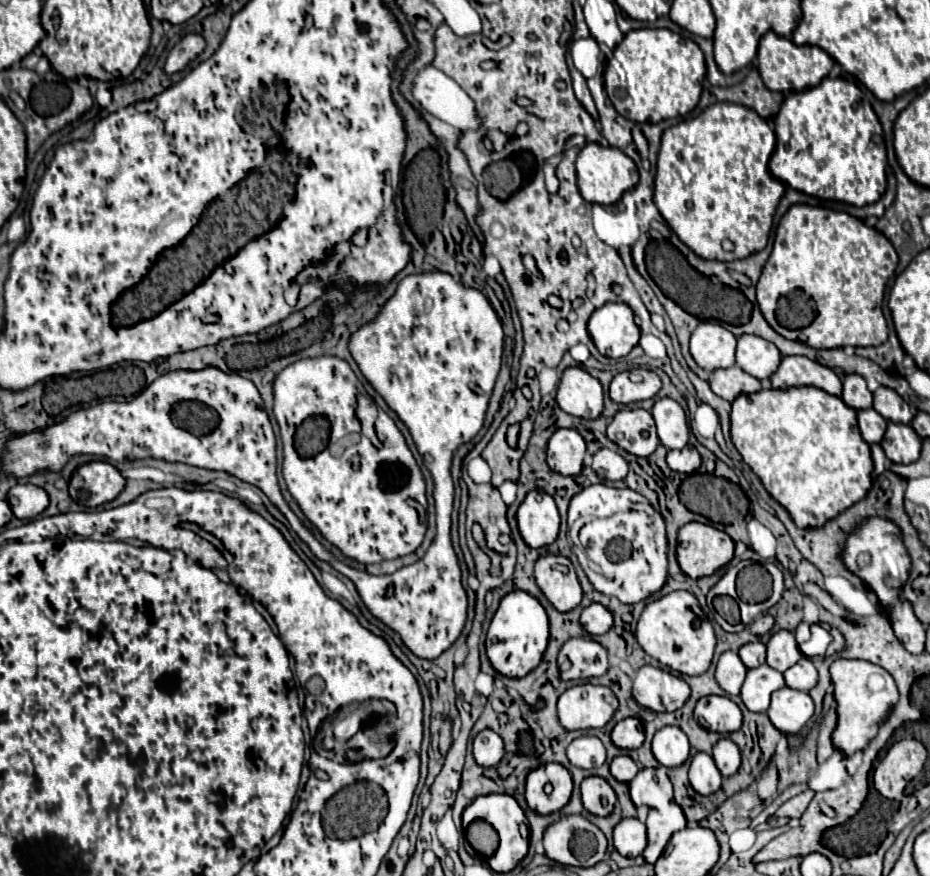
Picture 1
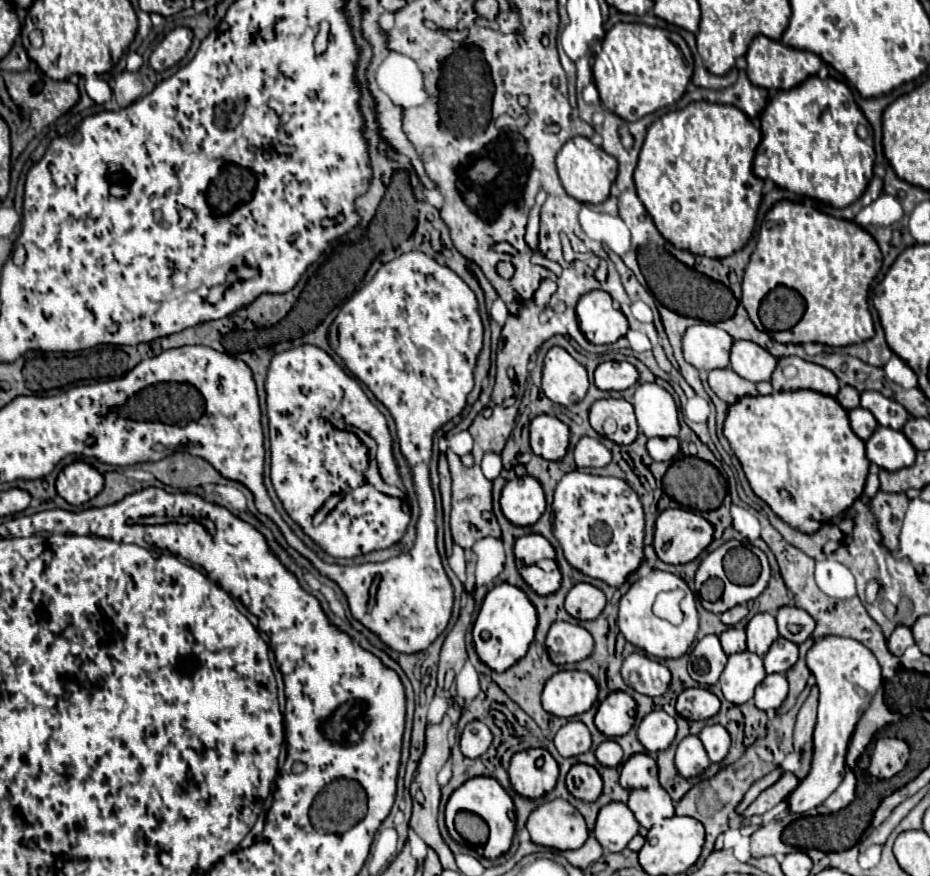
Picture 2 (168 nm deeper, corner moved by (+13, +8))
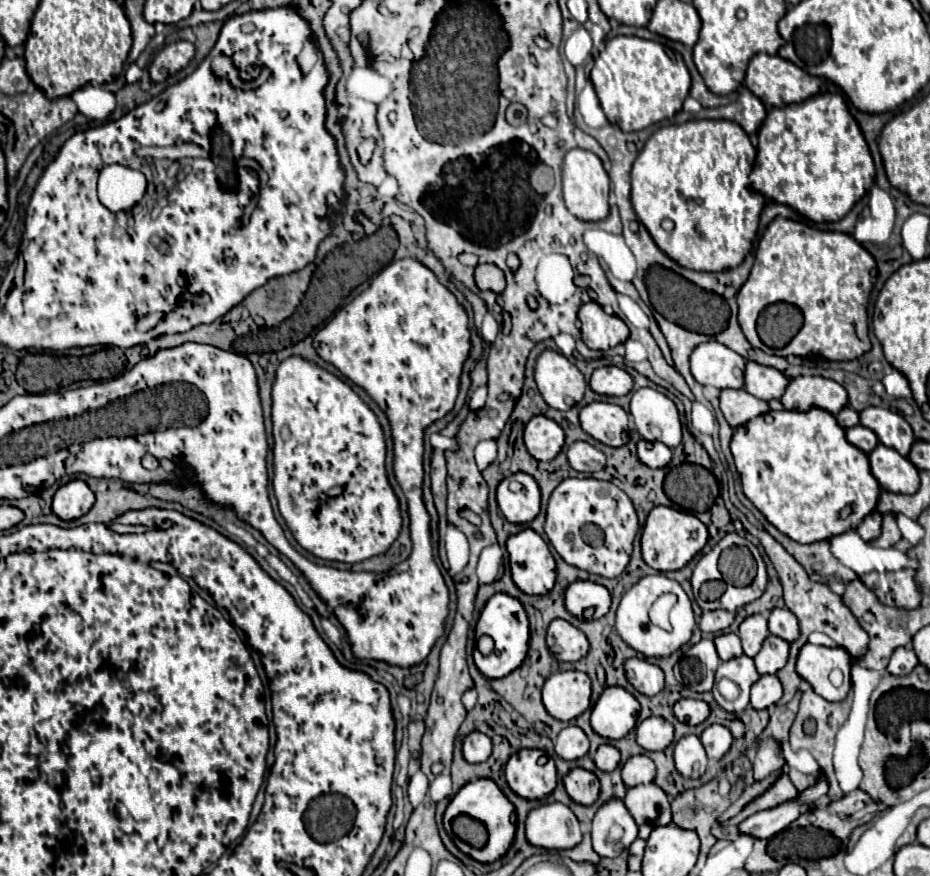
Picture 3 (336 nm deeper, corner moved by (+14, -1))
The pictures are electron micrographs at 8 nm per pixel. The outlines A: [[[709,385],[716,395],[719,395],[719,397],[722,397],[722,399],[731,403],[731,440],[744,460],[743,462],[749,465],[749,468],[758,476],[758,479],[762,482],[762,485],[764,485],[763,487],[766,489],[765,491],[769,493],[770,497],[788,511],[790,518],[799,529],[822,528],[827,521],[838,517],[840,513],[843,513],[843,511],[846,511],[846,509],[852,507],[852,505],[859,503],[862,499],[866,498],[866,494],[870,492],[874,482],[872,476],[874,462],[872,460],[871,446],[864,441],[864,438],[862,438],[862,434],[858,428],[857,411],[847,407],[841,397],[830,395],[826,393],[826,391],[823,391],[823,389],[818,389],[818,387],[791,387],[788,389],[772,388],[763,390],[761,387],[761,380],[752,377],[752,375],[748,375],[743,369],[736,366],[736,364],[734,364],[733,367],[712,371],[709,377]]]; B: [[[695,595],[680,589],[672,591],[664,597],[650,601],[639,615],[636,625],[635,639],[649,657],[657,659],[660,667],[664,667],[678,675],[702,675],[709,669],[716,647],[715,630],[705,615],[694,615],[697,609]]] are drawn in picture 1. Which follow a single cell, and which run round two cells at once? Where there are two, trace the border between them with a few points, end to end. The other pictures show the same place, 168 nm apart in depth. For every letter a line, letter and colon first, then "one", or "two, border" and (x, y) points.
A: two, border (762, 390), (760, 389), (752, 394), (740, 394), (731, 404)
B: one

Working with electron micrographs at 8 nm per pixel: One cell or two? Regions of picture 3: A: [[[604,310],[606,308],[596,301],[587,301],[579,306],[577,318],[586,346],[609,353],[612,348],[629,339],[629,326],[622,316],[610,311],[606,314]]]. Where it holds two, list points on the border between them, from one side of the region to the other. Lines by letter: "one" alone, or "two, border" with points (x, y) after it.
A: one

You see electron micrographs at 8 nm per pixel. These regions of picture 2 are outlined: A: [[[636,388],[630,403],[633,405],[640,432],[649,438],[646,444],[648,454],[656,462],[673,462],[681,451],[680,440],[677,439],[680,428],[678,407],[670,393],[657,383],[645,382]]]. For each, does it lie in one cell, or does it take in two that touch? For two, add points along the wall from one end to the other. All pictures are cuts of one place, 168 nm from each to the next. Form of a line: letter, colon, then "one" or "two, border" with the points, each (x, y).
A: two, border (676, 436), (652, 436), (649, 438)

